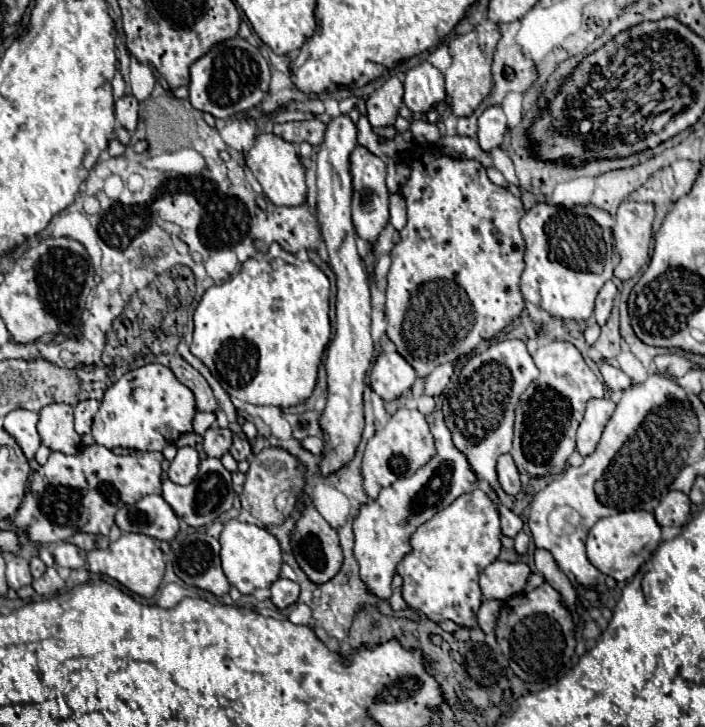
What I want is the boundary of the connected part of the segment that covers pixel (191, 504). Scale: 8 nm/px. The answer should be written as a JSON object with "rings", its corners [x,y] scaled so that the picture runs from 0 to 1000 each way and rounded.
{"rings":[[[288,631],[282,640],[279,656],[268,667],[251,667],[245,662],[231,662],[231,686],[243,695],[254,717],[271,722],[271,725],[291,725],[299,722],[313,706],[328,700],[330,692],[330,670],[328,670],[328,651],[313,640],[311,631]]]}

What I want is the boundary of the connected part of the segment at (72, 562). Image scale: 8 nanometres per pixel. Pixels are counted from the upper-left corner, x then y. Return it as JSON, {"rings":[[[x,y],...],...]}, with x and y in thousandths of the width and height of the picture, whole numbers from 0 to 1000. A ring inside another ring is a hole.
{"rings":[[[89,744],[84,747],[78,755],[75,755],[75,766],[81,772],[81,777],[87,780],[98,780],[98,783],[112,783],[118,780],[123,772],[121,772],[121,761],[115,755],[109,755],[106,750]]]}

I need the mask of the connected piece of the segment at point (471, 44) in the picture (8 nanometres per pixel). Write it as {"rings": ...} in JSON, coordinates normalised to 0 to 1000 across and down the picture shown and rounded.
{"rings":[[[696,40],[688,45],[660,45],[648,48],[643,56],[634,59],[637,76],[640,76],[640,92],[628,100],[631,103],[631,122],[637,133],[637,147],[643,158],[662,161],[668,158],[677,144],[696,128],[696,81],[702,70],[702,59],[708,56],[708,43]]]}

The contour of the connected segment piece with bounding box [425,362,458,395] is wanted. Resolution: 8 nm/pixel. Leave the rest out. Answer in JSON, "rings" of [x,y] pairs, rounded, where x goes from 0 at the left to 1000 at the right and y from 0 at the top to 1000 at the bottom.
{"rings":[[[650,498],[645,499],[631,499],[631,502],[623,502],[611,510],[611,516],[606,519],[603,524],[603,538],[606,543],[626,543],[634,530],[637,530],[637,519],[643,513],[643,508],[647,508]]]}

